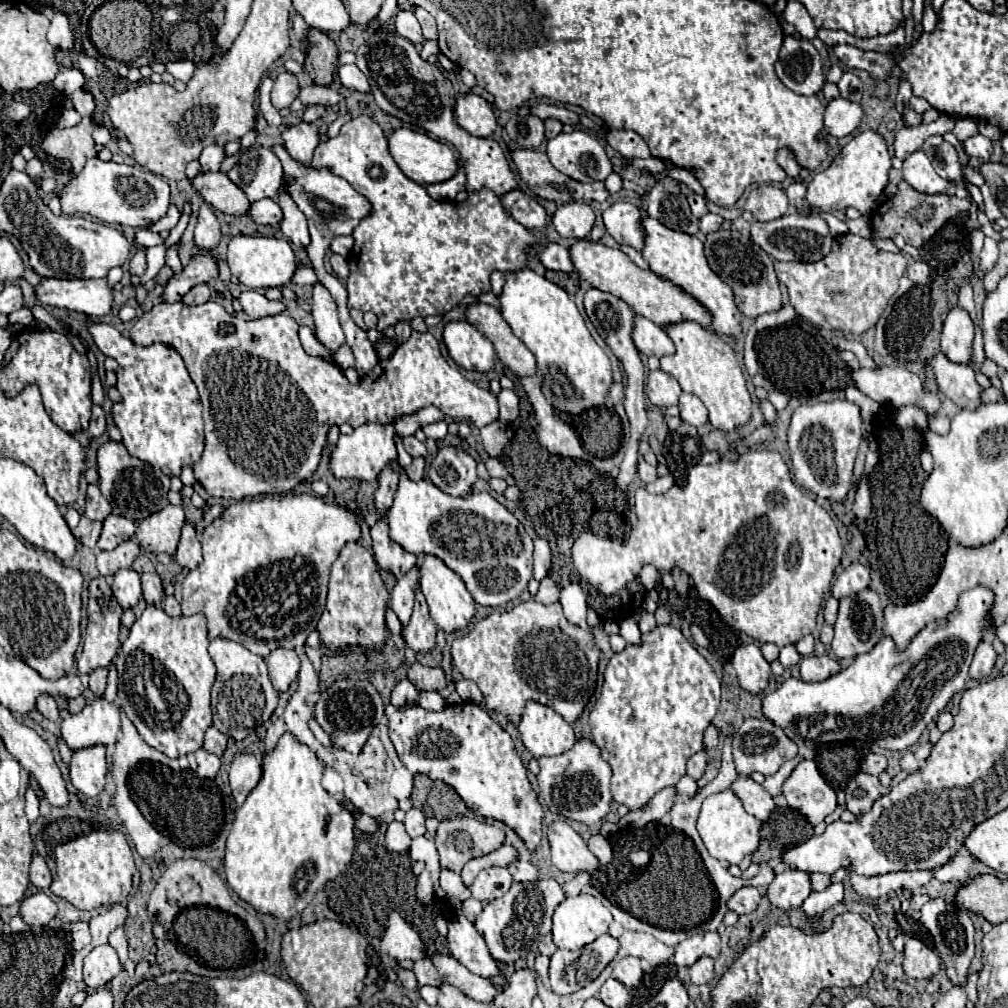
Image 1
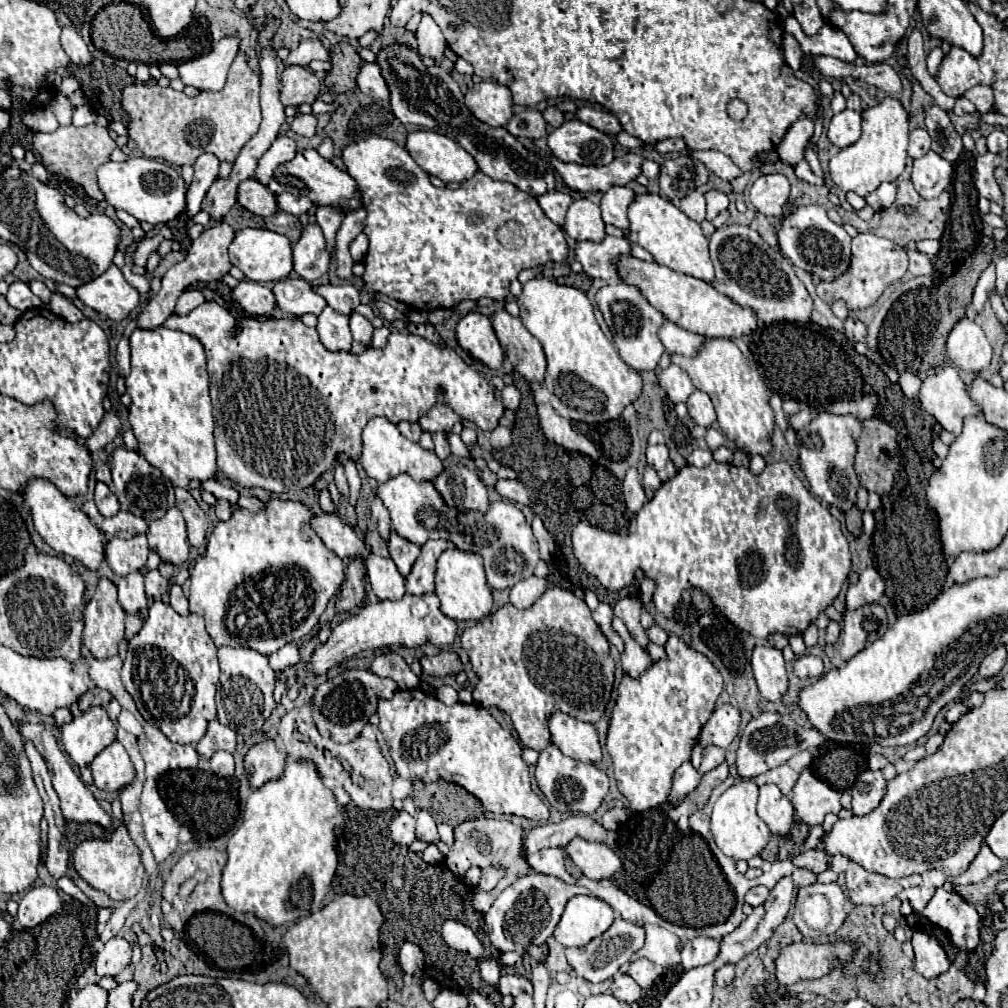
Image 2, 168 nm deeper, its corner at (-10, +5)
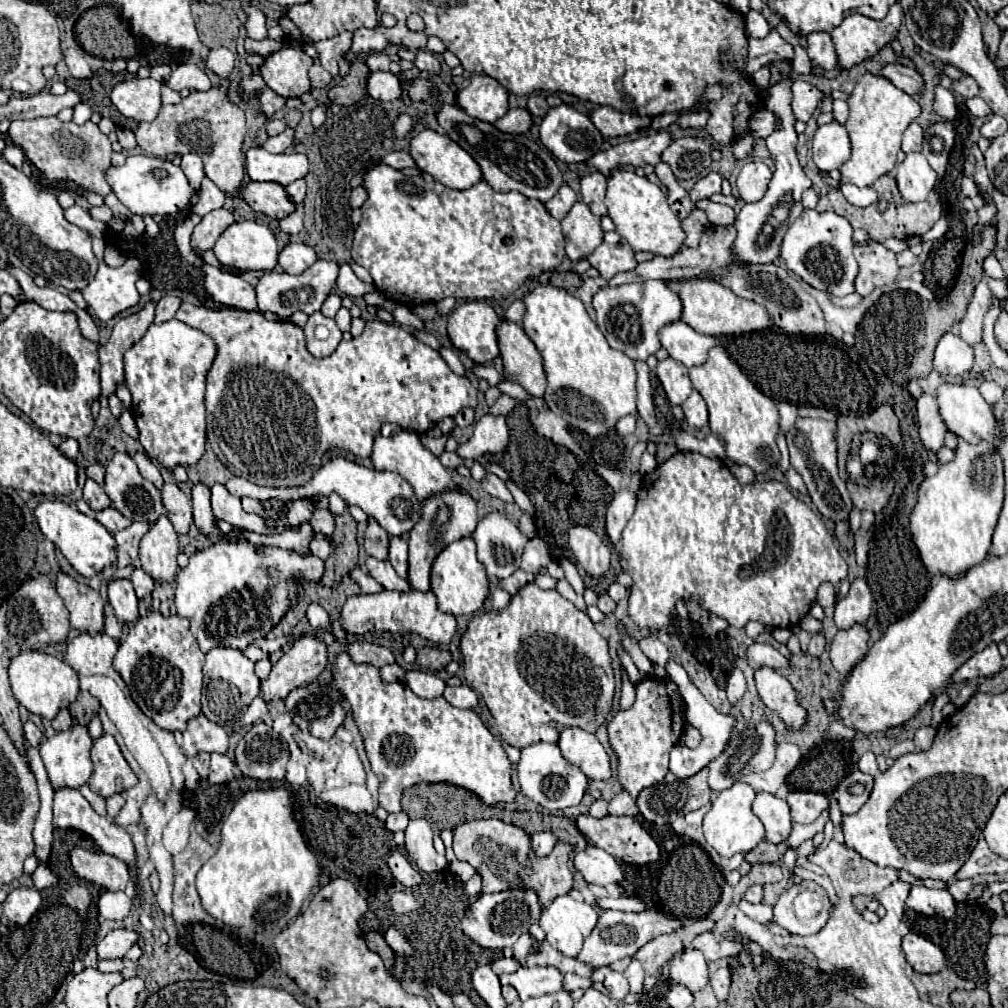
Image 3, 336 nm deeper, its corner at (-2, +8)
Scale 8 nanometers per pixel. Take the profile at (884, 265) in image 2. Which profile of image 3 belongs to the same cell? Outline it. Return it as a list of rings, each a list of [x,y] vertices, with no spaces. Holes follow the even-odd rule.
[[[869,241],[869,245],[855,245],[855,259],[859,263],[859,275],[855,279],[855,291],[869,295],[873,289],[893,283],[899,275],[895,253],[881,243]]]

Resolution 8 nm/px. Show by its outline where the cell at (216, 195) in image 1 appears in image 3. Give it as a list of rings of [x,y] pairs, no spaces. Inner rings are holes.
[[[249,181],[243,189],[243,199],[255,213],[263,213],[271,219],[283,219],[295,213],[295,207],[297,207],[293,201],[289,201],[285,187],[277,185],[275,181],[269,181],[269,183]]]

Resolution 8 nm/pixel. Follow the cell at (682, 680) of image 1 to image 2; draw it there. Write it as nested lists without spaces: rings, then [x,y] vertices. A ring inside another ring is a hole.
[[[671,634],[665,642],[665,652],[667,658],[651,662],[641,676],[633,678],[629,674],[623,674],[621,684],[617,688],[617,702],[609,720],[605,748],[613,760],[617,788],[627,798],[629,810],[633,812],[643,812],[665,802],[671,790],[675,770],[691,760],[691,752],[699,740],[699,734],[711,718],[719,694],[725,690],[723,678],[719,670],[713,666],[713,662],[705,654],[685,644],[681,636]]]

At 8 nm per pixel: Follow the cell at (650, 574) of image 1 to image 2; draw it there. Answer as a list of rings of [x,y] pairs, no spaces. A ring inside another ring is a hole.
[[[645,578],[645,580],[641,582],[641,586],[639,586],[639,590],[641,590],[641,602],[643,602],[643,606],[647,606],[647,608],[651,608],[651,598],[653,598],[655,586],[657,586],[657,582],[655,582],[653,578]]]

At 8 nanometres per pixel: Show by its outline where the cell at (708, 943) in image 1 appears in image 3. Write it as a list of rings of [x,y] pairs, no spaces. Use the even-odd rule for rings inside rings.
[[[687,949],[681,957],[675,957],[671,963],[671,979],[677,985],[685,985],[691,993],[703,991],[709,981],[709,969],[703,953]]]

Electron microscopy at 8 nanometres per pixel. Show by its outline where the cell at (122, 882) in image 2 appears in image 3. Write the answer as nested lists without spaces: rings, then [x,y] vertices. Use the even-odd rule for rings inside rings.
[[[75,847],[71,851],[71,863],[79,877],[85,877],[87,881],[109,891],[125,891],[125,887],[129,885],[131,875],[127,865],[103,851],[87,851]]]

